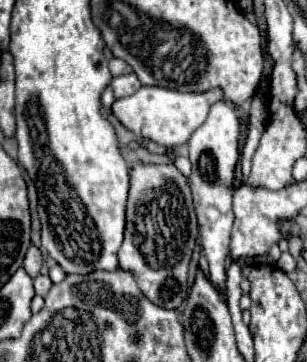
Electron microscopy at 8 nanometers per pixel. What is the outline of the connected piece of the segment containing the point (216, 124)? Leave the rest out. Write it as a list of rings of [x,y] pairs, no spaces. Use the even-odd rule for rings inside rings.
[[[225,101],[215,103],[209,109],[205,123],[187,141],[187,147],[189,147],[189,161],[191,161],[189,187],[195,201],[201,245],[209,263],[211,283],[225,287],[225,279],[227,279],[225,259],[229,255],[229,235],[235,219],[231,209],[231,195],[233,195],[235,165],[239,159],[239,121],[235,117],[233,105]]]

